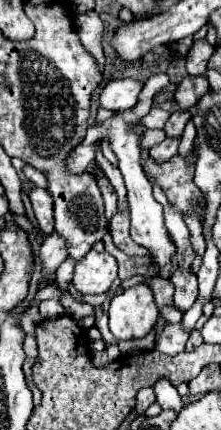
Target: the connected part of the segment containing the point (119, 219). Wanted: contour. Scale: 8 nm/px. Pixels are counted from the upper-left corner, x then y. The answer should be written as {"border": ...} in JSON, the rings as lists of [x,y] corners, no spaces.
{"border":[[[117,209],[115,215],[109,221],[109,233],[113,235],[113,243],[117,249],[121,249],[127,255],[141,255],[149,257],[149,251],[145,247],[139,247],[129,237],[129,209]]]}

